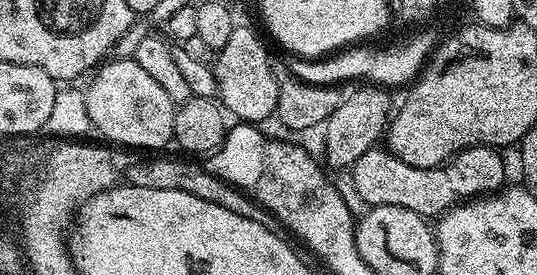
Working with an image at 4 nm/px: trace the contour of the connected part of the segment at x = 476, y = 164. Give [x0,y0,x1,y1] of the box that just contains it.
[353,146,507,216]

